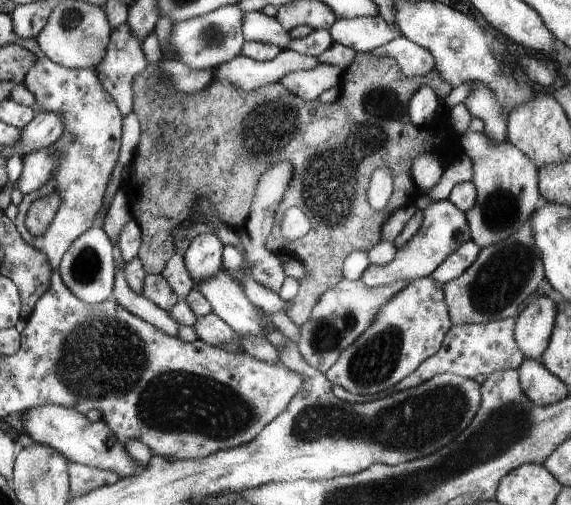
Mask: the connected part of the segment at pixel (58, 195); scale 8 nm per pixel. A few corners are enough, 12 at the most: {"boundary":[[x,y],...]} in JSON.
{"boundary":[[54,190],[30,204],[26,226],[42,236],[62,206],[62,192]]}

